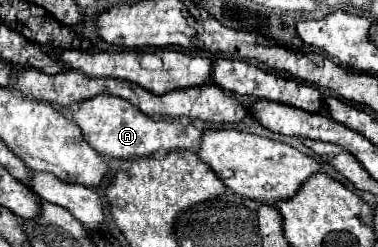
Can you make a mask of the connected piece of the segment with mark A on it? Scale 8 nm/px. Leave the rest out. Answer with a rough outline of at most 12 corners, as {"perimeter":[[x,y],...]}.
{"perimeter":[[98,95],[74,121],[112,159],[198,149],[202,129]]}

